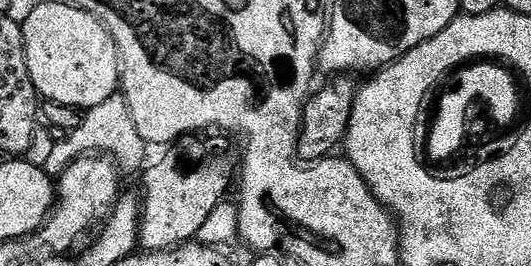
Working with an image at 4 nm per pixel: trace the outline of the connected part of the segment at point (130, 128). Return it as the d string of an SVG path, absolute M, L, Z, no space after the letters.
M116 93L108 97L108 101L100 101L100 105L89 108L80 121L80 129L63 134L62 138L49 144L50 152L46 155L44 170L47 175L57 177L65 171L70 163L91 153L105 153L118 164L123 172L134 171L146 159L148 144L136 129L136 121L132 121L132 113L128 109L126 96Z

